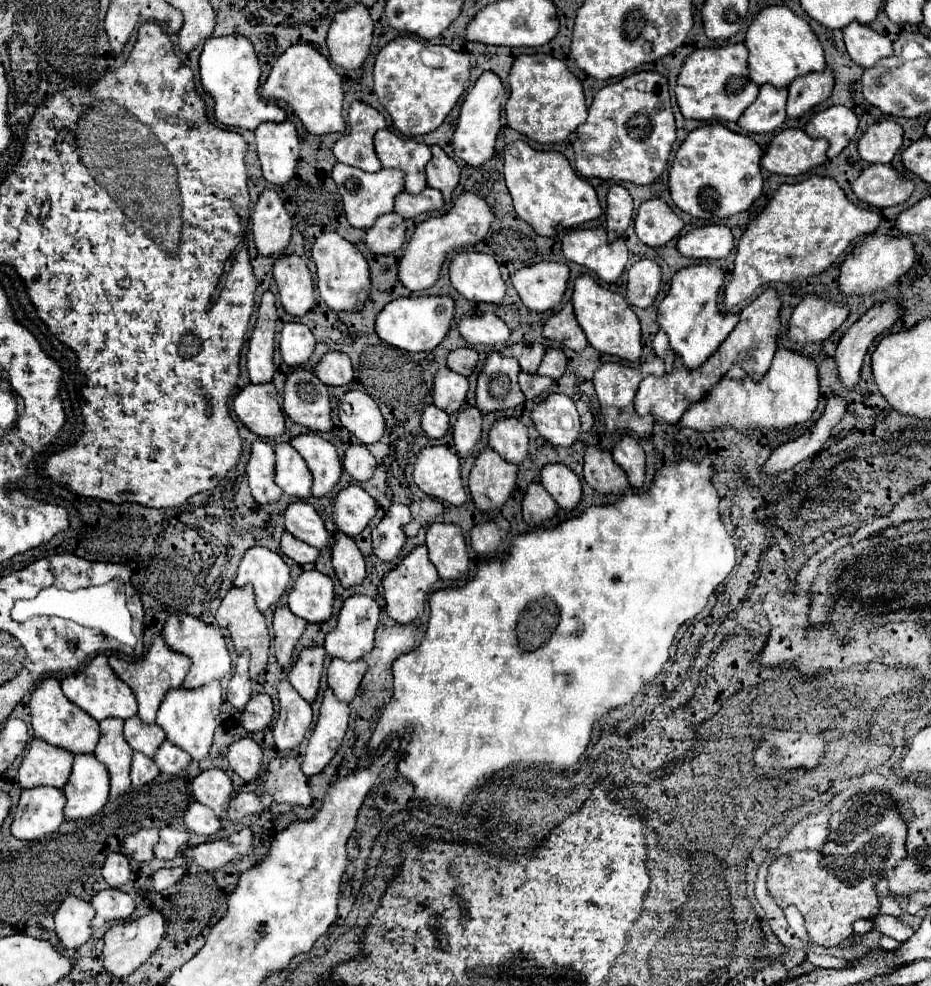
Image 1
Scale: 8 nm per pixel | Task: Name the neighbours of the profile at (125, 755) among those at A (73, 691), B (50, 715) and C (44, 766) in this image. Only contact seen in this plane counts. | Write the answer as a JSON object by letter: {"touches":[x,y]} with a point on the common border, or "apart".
{"A":{"touches":[112,717]},"B":{"touches":[98,738]},"C":"apart"}

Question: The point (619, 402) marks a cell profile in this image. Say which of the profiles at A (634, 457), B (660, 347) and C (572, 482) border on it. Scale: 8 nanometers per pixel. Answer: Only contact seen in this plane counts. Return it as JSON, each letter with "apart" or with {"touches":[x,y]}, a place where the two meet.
{"A":{"touches":[632,434]},"B":{"touches":[662,360]},"C":"apart"}

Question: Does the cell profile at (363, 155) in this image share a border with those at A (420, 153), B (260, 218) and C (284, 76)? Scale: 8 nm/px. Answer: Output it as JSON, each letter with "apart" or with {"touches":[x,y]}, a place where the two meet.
{"A":{"touches":[374,148]},"B":"apart","C":{"touches":[345,122]}}

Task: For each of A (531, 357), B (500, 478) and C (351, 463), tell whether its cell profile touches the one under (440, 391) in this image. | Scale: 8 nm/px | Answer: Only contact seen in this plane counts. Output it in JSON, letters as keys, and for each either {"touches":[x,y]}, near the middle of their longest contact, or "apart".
{"A":"apart","B":"apart","C":"apart"}

